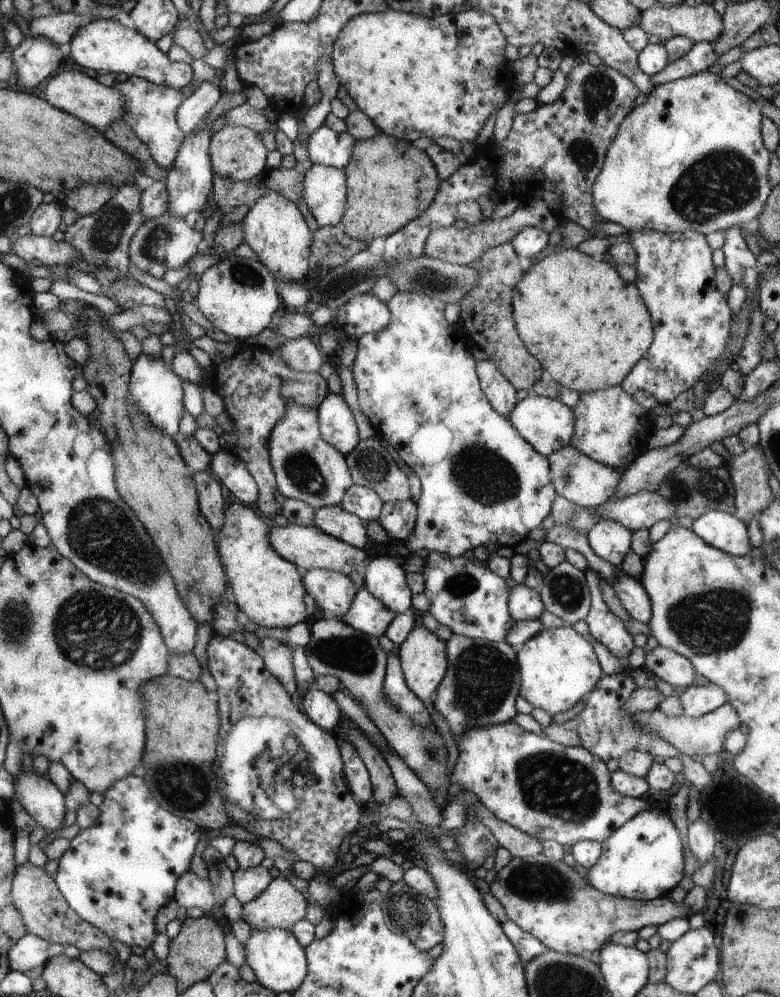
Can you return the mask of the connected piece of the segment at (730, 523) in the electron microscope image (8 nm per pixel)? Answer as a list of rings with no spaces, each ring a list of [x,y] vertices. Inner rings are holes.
[[[710,511],[695,519],[691,529],[709,545],[734,556],[750,555],[752,550],[748,526],[736,515]]]

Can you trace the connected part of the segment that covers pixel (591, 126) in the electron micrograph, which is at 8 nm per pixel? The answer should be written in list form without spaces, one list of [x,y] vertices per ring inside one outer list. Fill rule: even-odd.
[[[578,63],[566,75],[562,94],[550,102],[541,101],[534,111],[525,114],[516,113],[511,130],[503,143],[495,141],[484,147],[476,146],[474,156],[467,166],[466,164],[460,166],[450,179],[440,182],[439,192],[428,210],[385,240],[384,258],[392,262],[392,260],[404,257],[419,257],[424,252],[424,243],[429,234],[434,230],[454,225],[459,204],[468,199],[476,200],[479,196],[489,196],[495,203],[509,195],[518,197],[524,204],[529,201],[544,201],[555,217],[561,214],[565,221],[572,224],[575,229],[577,226],[584,228],[592,238],[610,237],[605,236],[596,225],[604,220],[599,215],[599,209],[595,207],[592,191],[595,180],[603,170],[608,147],[615,140],[622,121],[636,106],[634,100],[638,96],[638,89],[639,87],[629,77],[609,65],[593,66],[589,63]]]

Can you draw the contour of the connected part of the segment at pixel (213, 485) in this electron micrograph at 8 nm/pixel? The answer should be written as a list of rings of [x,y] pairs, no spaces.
[[[200,471],[194,474],[199,495],[199,508],[211,528],[220,530],[225,521],[226,502],[219,480],[210,472]]]

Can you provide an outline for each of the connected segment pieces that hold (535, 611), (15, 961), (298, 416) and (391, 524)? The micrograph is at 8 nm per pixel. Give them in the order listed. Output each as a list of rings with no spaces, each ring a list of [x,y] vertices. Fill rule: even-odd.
[[[524,584],[510,591],[508,606],[515,621],[539,620],[546,610],[540,593]]]
[[[27,933],[10,950],[11,968],[23,972],[33,981],[40,978],[48,958],[47,940]]]
[[[292,404],[287,415],[271,432],[270,459],[274,466],[279,491],[287,499],[305,502],[315,509],[331,507],[343,502],[344,495],[354,486],[346,457],[322,436],[318,412]]]
[[[413,499],[385,502],[377,520],[392,540],[406,541],[412,534],[417,519],[417,504]]]

